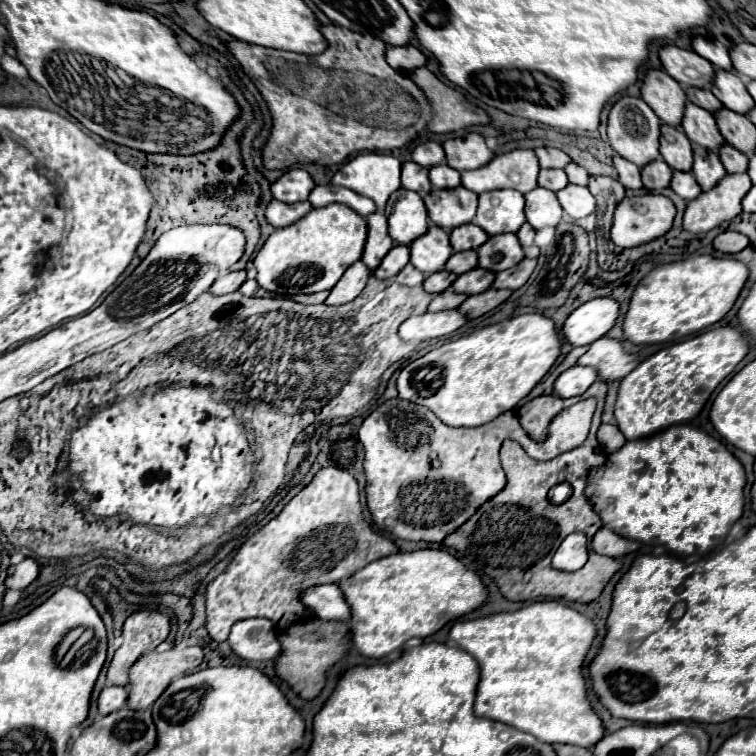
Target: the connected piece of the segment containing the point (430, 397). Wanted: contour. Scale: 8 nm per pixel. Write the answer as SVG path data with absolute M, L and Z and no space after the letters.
M521 314L447 342L409 362L399 378L399 398L427 406L443 424L457 428L483 426L501 412L515 410L561 354L553 320L543 314Z

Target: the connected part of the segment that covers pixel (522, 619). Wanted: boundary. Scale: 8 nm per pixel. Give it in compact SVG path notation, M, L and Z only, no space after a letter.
M541 600L515 612L501 612L479 620L459 620L451 628L449 640L453 640L461 650L471 654L479 662L481 682L475 698L477 716L485 716L509 724L517 730L529 732L541 742L593 748L593 744L597 744L597 740L605 736L605 726L589 704L587 682L581 670L595 634L595 624L581 612L557 600Z

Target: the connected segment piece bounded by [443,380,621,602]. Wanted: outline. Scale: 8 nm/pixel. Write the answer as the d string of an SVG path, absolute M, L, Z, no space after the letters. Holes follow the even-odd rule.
M597 380L591 390L597 400L597 410L587 440L549 462L535 462L517 442L505 440L499 450L499 458L507 474L507 486L497 496L487 500L443 542L447 548L453 548L469 558L479 572L493 578L501 594L513 602L525 602L533 598L567 598L569 602L593 602L599 598L611 576L621 568L621 562L615 558L589 558L589 562L579 572L561 572L551 568L553 550L563 542L567 534L579 530L587 536L593 536L601 528L601 518L587 502L585 486L591 468L597 468L607 460L595 438L595 432L601 424L607 384ZM559 482L569 482L573 486L573 494L567 502L555 506L547 500L547 492Z

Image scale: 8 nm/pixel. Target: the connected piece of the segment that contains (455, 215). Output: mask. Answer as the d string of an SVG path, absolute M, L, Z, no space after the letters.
M459 186L453 190L431 190L425 196L431 222L439 228L457 228L469 224L477 210L477 194Z

